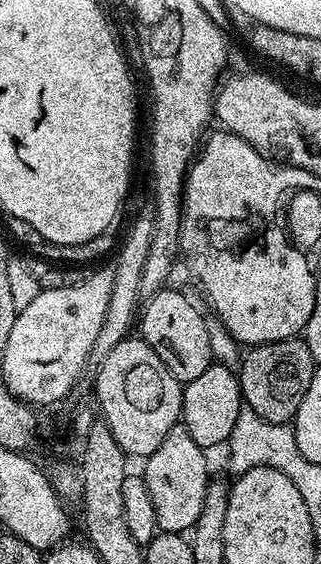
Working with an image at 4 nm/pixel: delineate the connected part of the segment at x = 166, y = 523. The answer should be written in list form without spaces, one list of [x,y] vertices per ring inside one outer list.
[[[175,428],[165,437],[163,444],[159,444],[156,452],[144,459],[143,466],[145,466],[145,470],[143,469],[145,487],[149,489],[149,495],[157,513],[158,531],[167,534],[192,531],[203,512],[203,496],[211,481],[211,476],[207,472],[207,460],[203,447],[195,444],[195,440],[191,440],[191,436],[184,428]]]

